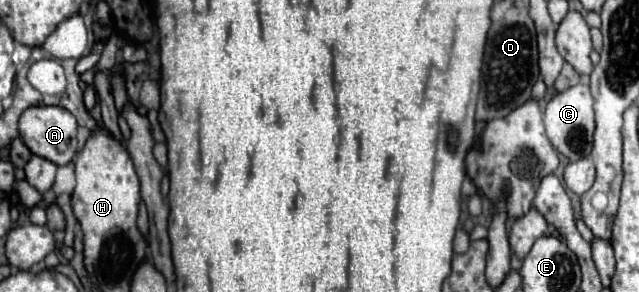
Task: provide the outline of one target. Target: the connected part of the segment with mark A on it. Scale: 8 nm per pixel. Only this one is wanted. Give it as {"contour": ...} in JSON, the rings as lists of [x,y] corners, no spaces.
{"contour":[[[34,106],[34,108],[24,110],[20,116],[18,130],[20,130],[24,144],[28,146],[28,150],[32,154],[42,156],[42,158],[54,162],[56,166],[66,166],[76,154],[78,124],[76,124],[76,118],[60,106]]]}

